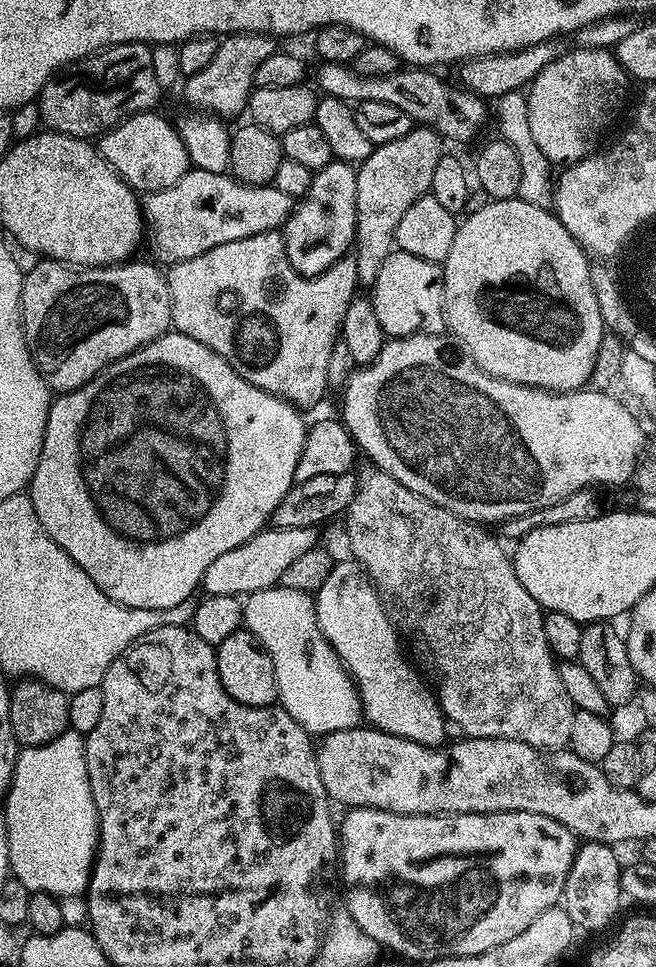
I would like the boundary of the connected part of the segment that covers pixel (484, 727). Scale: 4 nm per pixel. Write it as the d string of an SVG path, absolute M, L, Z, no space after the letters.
M367 466L361 470L356 479L356 493L353 494L351 502L348 503L346 511L343 513L344 532L348 535L348 548L351 559L359 564L364 575L372 581L378 598L384 607L384 613L396 628L396 631L403 643L410 649L411 655L416 655L415 663L419 671L426 677L427 683L434 689L434 695L440 701L440 711L444 713L449 721L452 720L461 728L465 737L471 738L510 738L518 742L526 742L535 748L568 748L570 738L570 722L574 705L572 699L566 694L562 686L560 671L554 661L550 646L546 642L546 630L544 629L544 612L540 604L526 594L526 586L518 582L518 574L512 565L512 557L506 551L505 545L499 539L483 532L481 525L476 522L461 520L450 510L440 508L436 504L431 504L426 498L414 494L414 490L406 490L398 478L386 474L382 469L375 466Z

